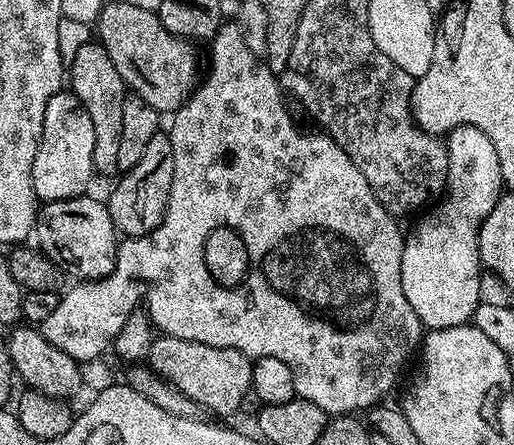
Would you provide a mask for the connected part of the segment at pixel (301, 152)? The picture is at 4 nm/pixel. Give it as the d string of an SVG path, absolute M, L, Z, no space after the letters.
M235 22L221 23L220 28L212 36L210 47L212 47L212 61L208 64L208 73L206 73L205 76L203 73L202 79L197 83L187 102L171 117L172 128L169 127L167 129L168 137L170 138L170 146L174 146L174 182L170 182L168 209L164 215L164 221L162 221L153 232L149 232L147 236L134 236L121 239L116 249L114 270L109 276L103 276L100 280L86 280L73 283L73 288L70 289L71 287L69 287L67 291L57 299L54 310L50 310L50 318L46 318L46 322L42 326L43 339L49 340L54 346L58 346L58 350L62 350L66 354L73 356L77 362L101 359L101 357L105 355L104 351L106 351L107 348L109 351L109 349L115 345L116 336L119 335L122 328L126 326L128 319L139 309L136 307L139 306L140 299L144 296L144 288L152 288L152 301L148 304L146 315L163 335L182 338L190 342L198 342L206 346L233 348L249 358L278 358L281 362L286 362L286 366L290 366L290 374L294 374L294 390L299 399L305 400L306 402L314 402L314 406L318 406L332 418L347 416L349 414L360 414L360 411L363 413L365 410L371 409L373 406L379 405L381 401L383 401L380 399L395 386L396 379L399 378L400 371L404 368L404 363L412 356L412 351L414 351L415 348L417 351L422 344L422 325L420 319L418 318L418 314L414 314L414 306L410 306L410 302L406 302L406 294L402 290L402 250L404 249L406 239L405 233L403 231L400 233L400 228L396 225L399 224L397 217L387 212L387 210L381 206L376 195L372 193L370 182L366 182L362 170L358 170L358 166L354 166L354 162L350 162L346 150L339 148L339 146L332 141L332 137L325 134L323 131L315 130L316 132L303 132L303 130L292 121L292 116L288 113L287 106L284 105L286 96L282 91L282 84L278 79L277 73L271 72L268 69L267 63L265 63L261 57L256 56L254 50L250 50L250 46L246 46L246 38Z

